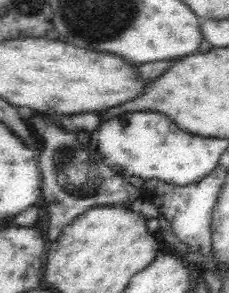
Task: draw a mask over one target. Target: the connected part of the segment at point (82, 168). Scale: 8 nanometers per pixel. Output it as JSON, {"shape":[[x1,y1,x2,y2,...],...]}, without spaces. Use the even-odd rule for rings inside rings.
{"shape":[[43,117,25,118,39,141,36,157,41,173,41,190,46,210,46,237,54,243,64,227,78,215,99,205,127,205,140,197,139,190,127,178,104,163,93,149,81,143,77,134,64,130,62,126,49,124]]}

